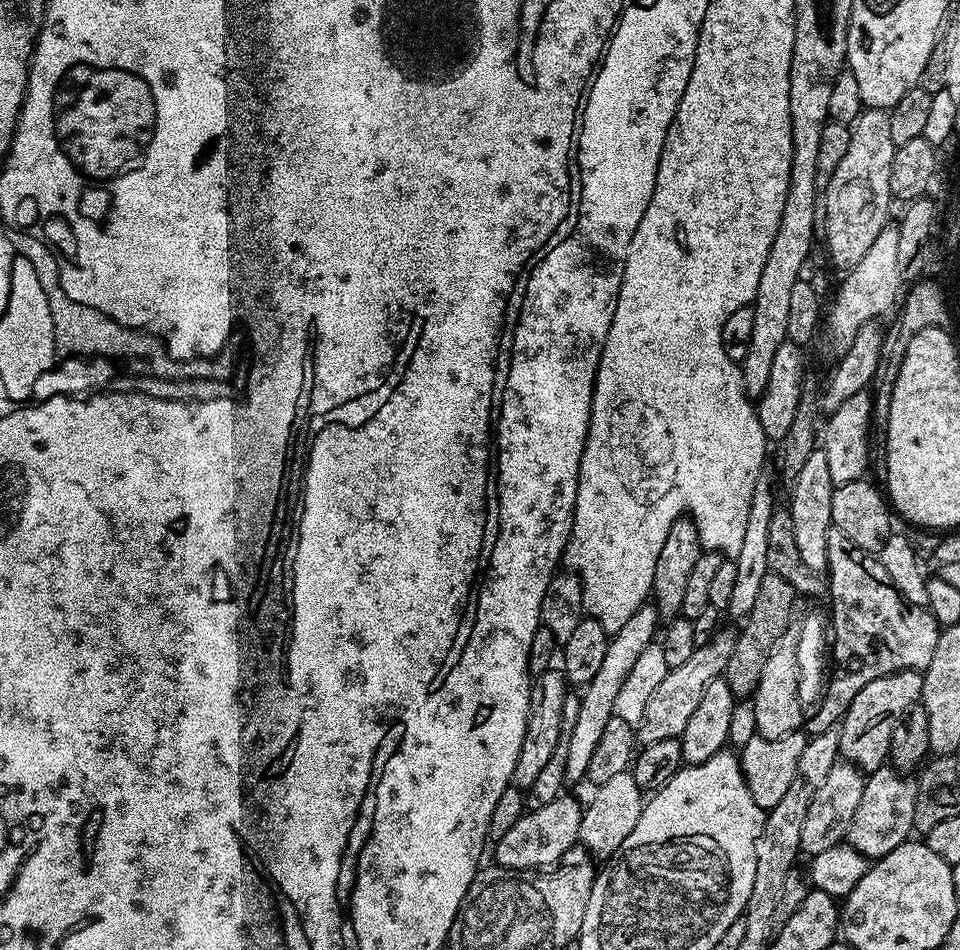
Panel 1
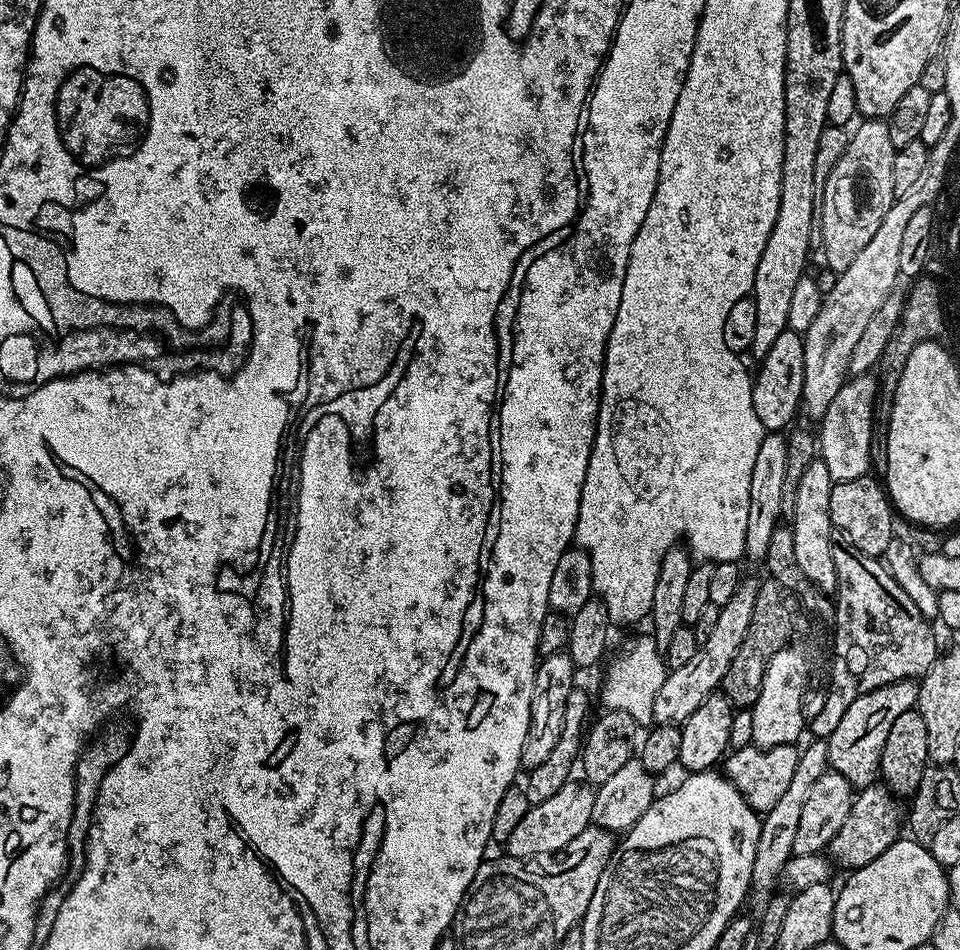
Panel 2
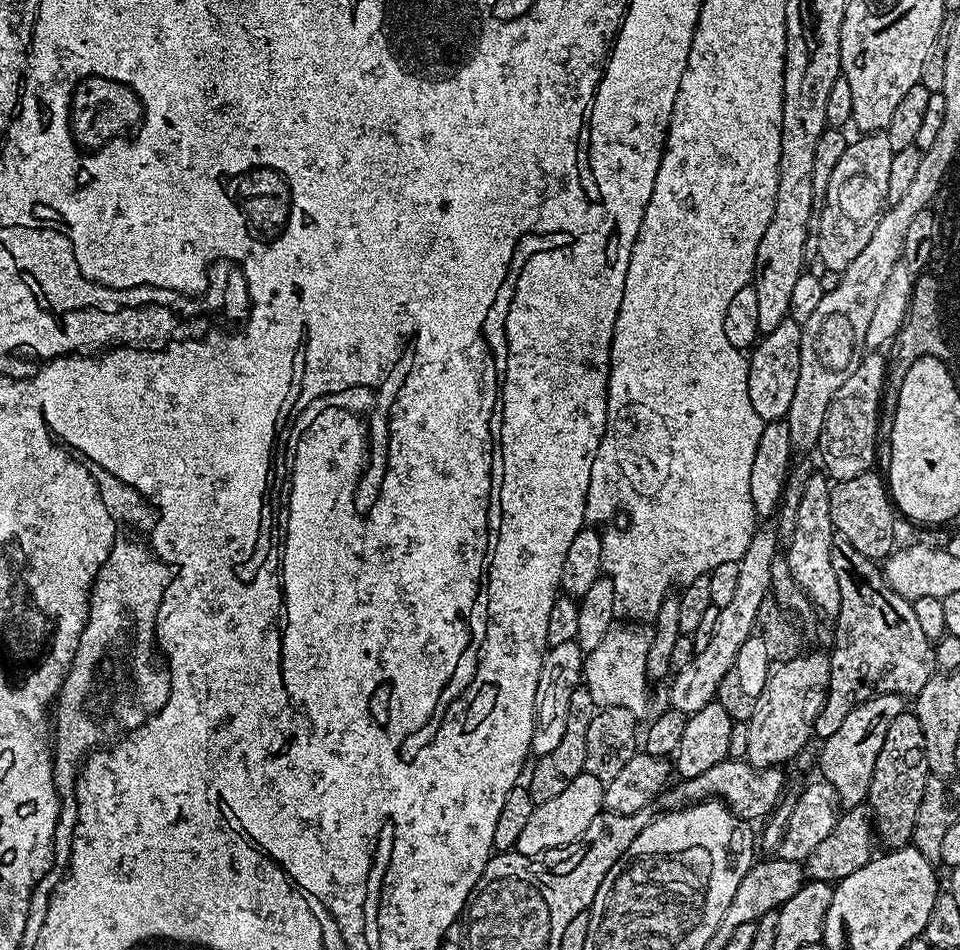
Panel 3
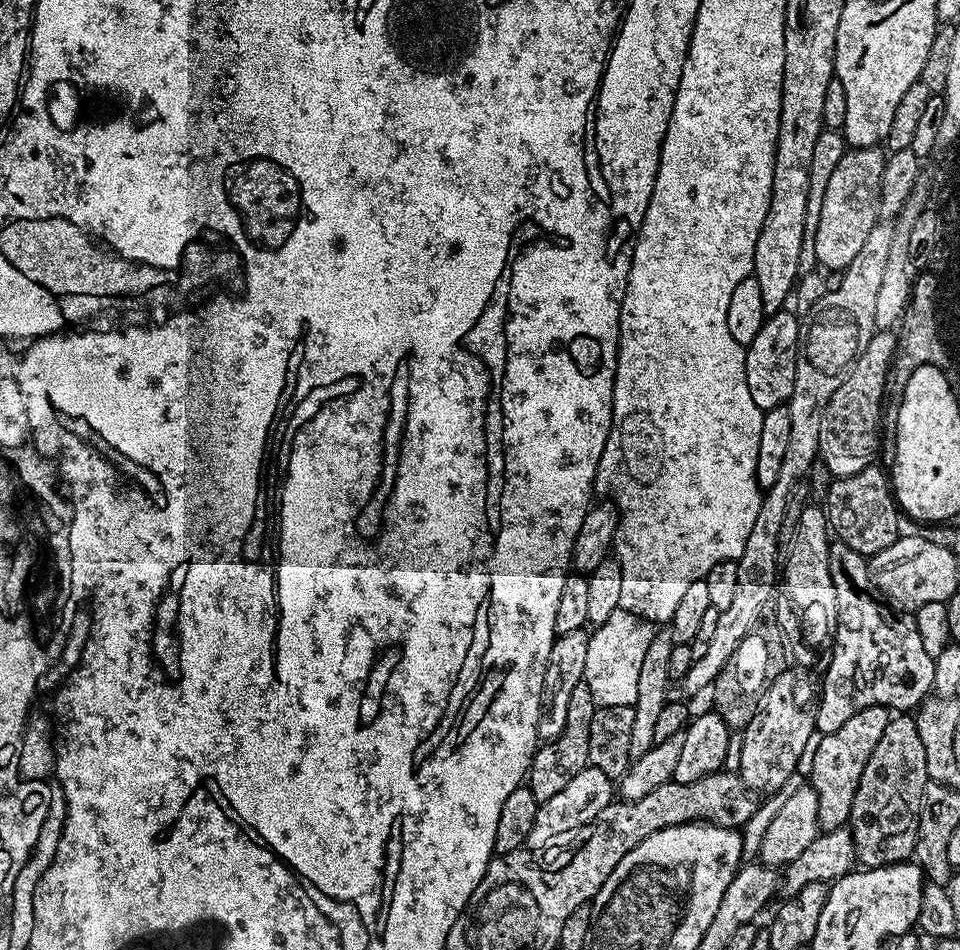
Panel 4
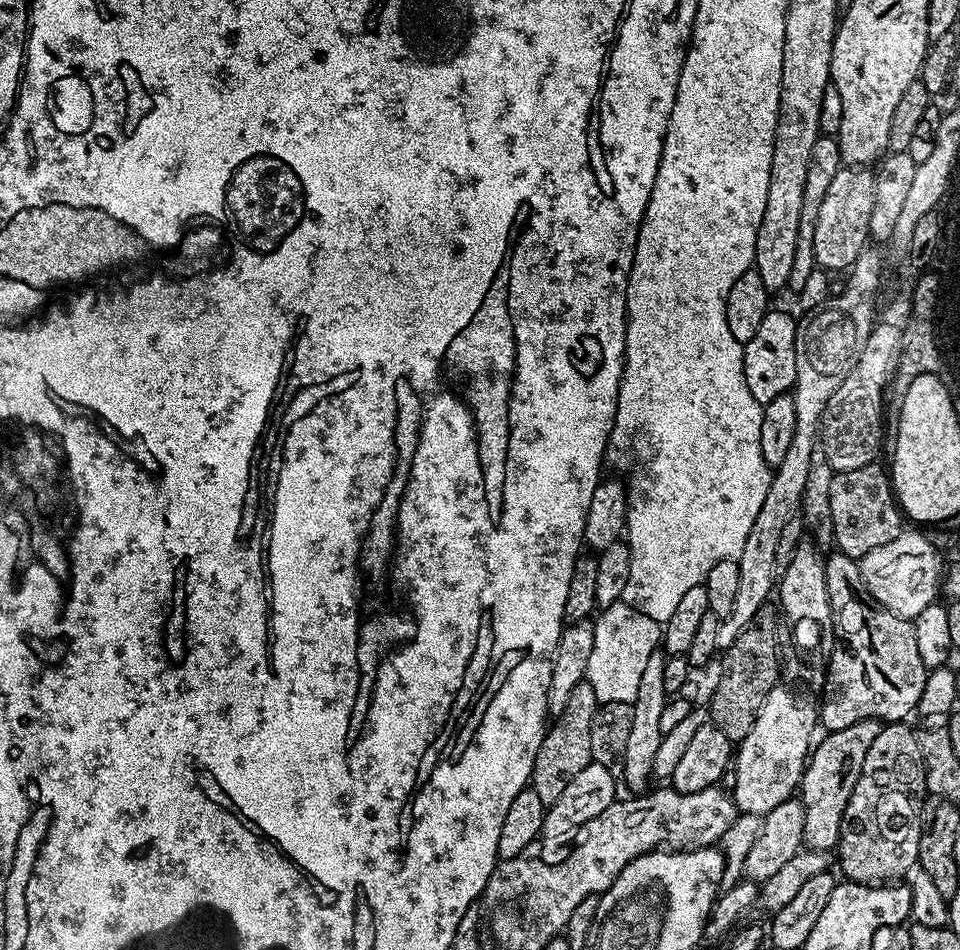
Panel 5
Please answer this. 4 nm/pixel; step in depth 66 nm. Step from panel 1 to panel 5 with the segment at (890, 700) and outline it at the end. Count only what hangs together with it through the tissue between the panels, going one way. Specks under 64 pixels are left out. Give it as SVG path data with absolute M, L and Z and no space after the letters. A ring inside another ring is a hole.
M863 720L846 726L846 730L828 732L822 746L810 755L798 789L798 799L804 805L804 844L808 848L831 853L839 845L846 802L850 802L850 794L854 794L854 782L858 782L858 774L862 774L866 750L870 750L870 742L874 742L881 727L879 720Z

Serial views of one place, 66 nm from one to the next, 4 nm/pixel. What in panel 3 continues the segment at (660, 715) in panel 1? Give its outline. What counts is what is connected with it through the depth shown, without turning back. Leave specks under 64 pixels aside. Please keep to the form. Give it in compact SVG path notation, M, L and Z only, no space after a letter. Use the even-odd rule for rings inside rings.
M757 527L750 538L750 546L746 546L746 554L742 554L738 562L738 586L730 598L730 603L719 608L718 622L714 622L714 634L710 634L710 643L707 644L706 650L697 652L690 666L682 666L671 677L672 689L668 692L667 702L671 707L677 708L679 712L691 714L716 700L716 691L722 678L726 678L726 674L736 664L737 656L741 655L743 648L740 647L754 636L758 606L762 606L762 602L769 599L772 591L770 566L774 566L777 554L775 527Z

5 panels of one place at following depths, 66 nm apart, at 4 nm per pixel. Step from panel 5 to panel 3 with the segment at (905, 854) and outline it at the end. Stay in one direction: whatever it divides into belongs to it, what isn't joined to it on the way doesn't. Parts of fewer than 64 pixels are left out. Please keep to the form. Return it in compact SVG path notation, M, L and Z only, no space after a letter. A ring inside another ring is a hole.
M905 710L890 722L890 730L886 730L886 742L882 742L882 750L878 750L878 762L874 762L874 778L870 778L867 807L874 821L874 832L889 849L905 847L912 839L914 818L918 814L918 802L922 802L924 787L930 773L926 762L926 738L922 738L922 722L918 722L915 711Z

